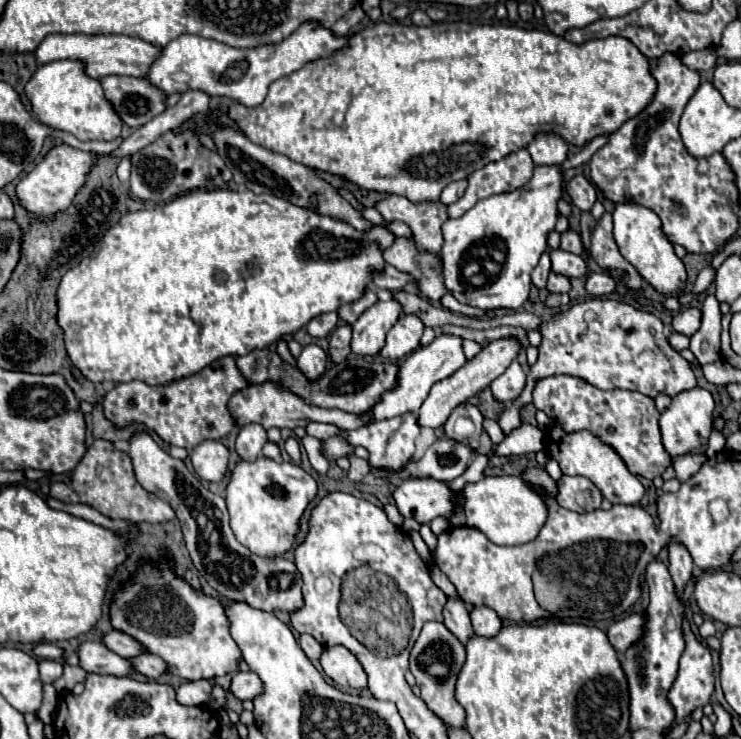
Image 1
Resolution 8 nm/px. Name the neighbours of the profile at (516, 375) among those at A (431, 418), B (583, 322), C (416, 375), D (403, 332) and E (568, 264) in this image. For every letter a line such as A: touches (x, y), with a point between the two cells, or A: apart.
A: touches (502, 372)
B: touches (520, 392)
C: apart
D: apart
E: apart

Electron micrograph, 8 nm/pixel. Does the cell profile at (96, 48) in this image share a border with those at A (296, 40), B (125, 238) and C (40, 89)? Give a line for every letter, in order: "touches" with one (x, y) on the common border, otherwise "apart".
A: touches (154, 61)
B: apart
C: touches (74, 58)

